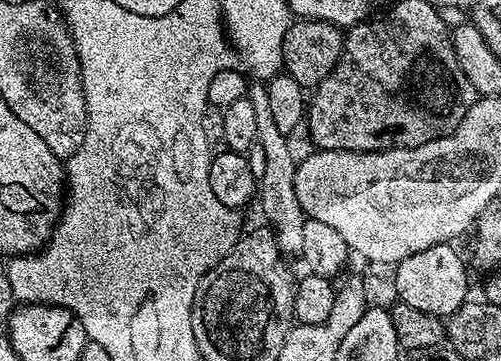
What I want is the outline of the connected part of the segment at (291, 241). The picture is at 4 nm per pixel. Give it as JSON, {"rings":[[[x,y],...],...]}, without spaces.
{"rings":[[[256,84],[246,90],[250,104],[254,104],[254,116],[258,120],[258,145],[266,156],[266,172],[258,179],[258,203],[264,209],[267,225],[274,233],[280,245],[280,250],[286,256],[302,255],[302,228],[304,227],[305,212],[302,204],[298,204],[298,192],[294,192],[294,176],[297,163],[290,157],[286,148],[285,134],[278,132],[274,125],[274,115],[270,112],[270,96],[267,85]]]}

